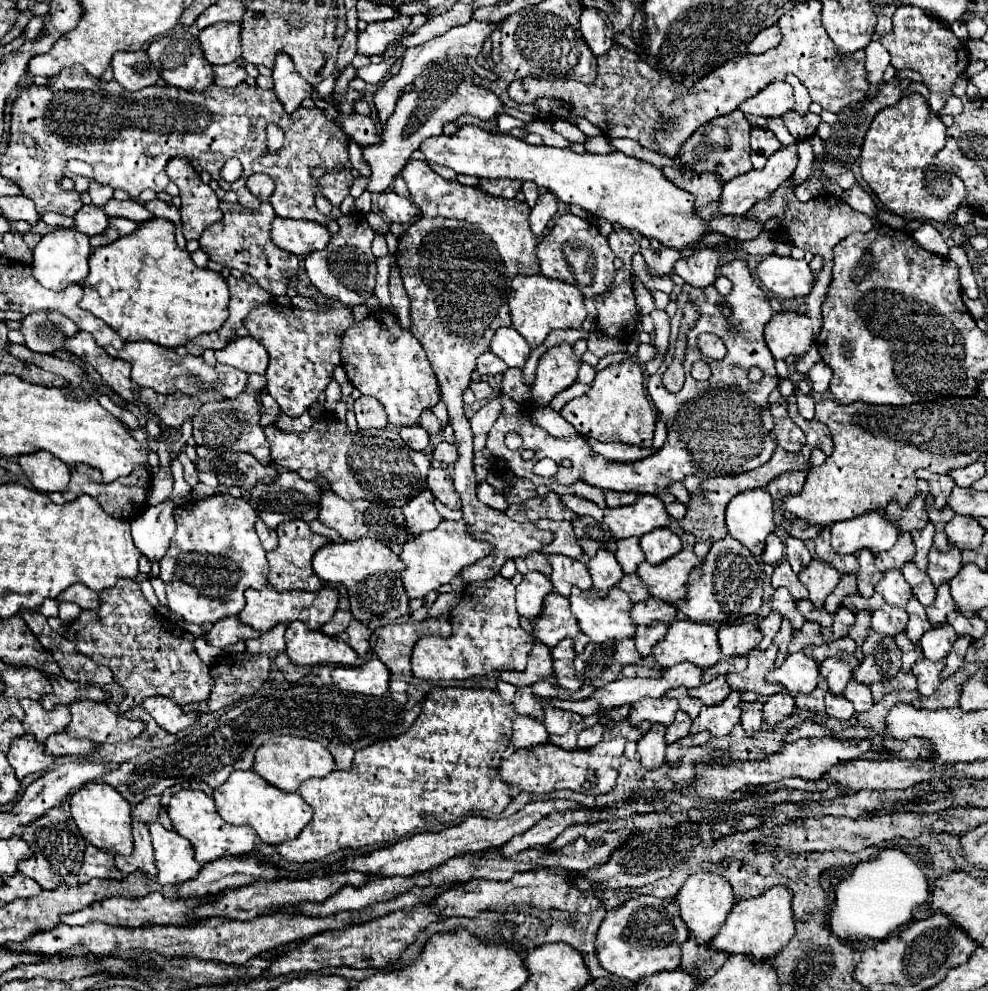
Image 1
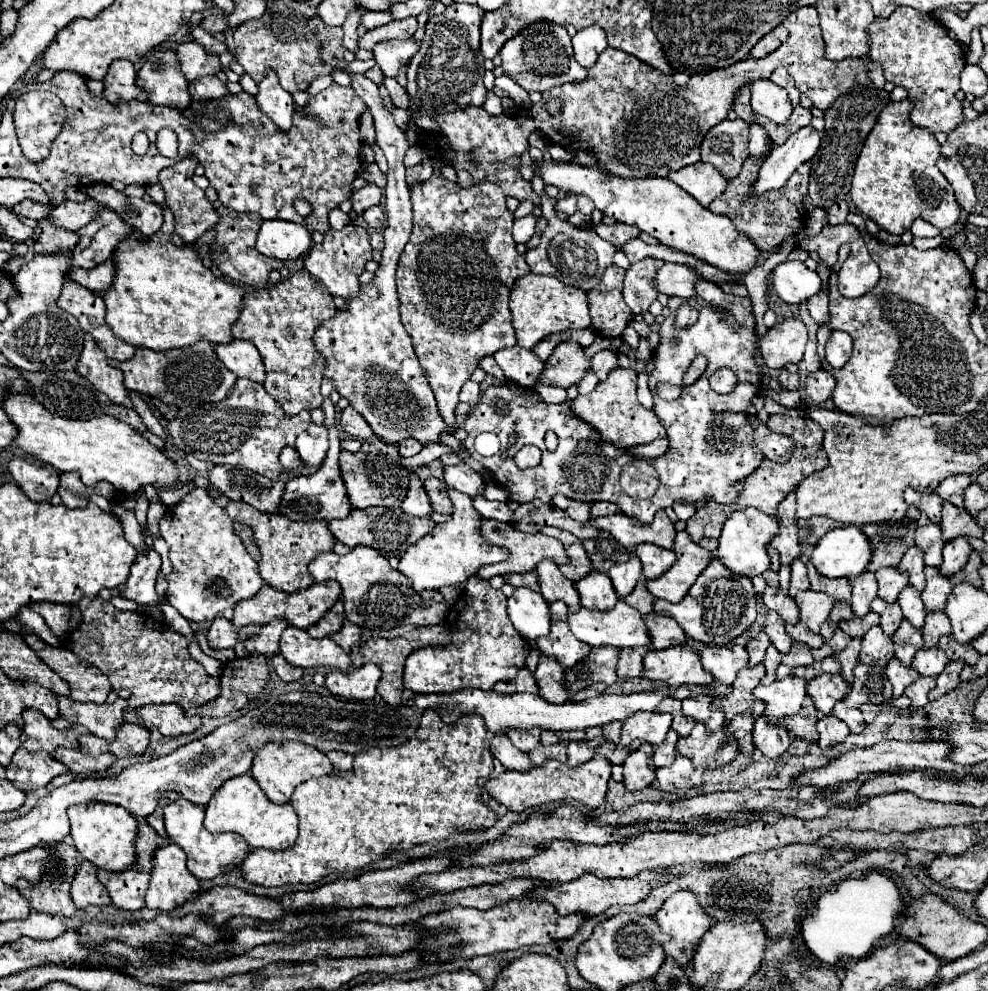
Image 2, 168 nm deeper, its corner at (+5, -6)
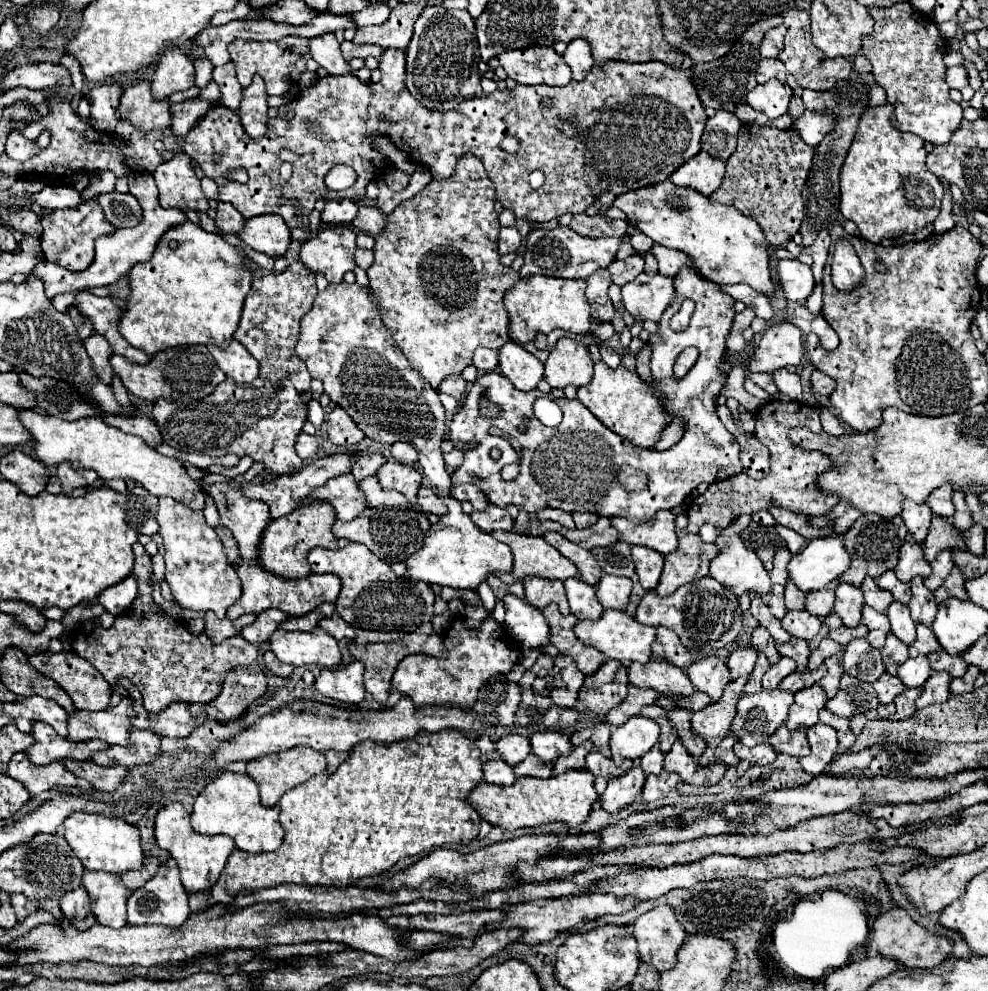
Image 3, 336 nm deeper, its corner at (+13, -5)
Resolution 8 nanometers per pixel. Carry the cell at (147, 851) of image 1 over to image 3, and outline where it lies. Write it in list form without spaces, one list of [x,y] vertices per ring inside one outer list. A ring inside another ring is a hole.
[[[87,870],[83,874],[83,886],[91,898],[91,912],[99,924],[109,928],[123,928],[127,924],[125,902],[131,892],[121,886],[117,874]]]

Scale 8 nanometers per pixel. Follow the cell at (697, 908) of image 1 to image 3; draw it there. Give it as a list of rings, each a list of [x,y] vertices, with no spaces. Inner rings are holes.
[[[661,904],[635,920],[631,936],[637,940],[639,960],[651,964],[661,974],[675,966],[677,950],[687,934],[681,930],[671,906]]]

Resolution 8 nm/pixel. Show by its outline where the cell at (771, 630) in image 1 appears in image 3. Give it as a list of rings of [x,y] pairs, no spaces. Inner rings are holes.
[[[743,648],[743,650],[735,650],[729,658],[727,658],[727,668],[731,672],[731,678],[739,678],[739,676],[747,676],[753,672],[757,660],[757,650],[753,648]]]

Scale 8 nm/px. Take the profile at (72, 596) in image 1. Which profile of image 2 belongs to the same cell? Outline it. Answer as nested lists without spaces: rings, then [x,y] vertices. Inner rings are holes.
[[[33,603],[29,607],[45,619],[49,629],[57,637],[61,637],[61,633],[67,631],[67,623],[71,617],[71,605],[65,605],[65,603]]]

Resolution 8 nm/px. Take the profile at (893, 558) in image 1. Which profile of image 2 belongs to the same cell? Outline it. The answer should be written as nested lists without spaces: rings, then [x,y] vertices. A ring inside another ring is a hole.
[[[885,567],[885,569],[879,569],[875,573],[877,577],[877,583],[879,583],[879,597],[885,599],[887,603],[893,603],[901,589],[909,583],[909,575],[905,571],[901,571],[899,567]]]

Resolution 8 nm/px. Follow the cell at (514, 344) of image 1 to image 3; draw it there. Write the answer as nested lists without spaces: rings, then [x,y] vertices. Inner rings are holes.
[[[511,340],[499,350],[499,368],[503,376],[507,376],[511,384],[523,392],[537,388],[543,378],[543,362]]]

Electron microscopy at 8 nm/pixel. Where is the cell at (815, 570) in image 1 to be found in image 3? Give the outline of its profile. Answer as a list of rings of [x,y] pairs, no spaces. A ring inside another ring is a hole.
[[[793,610],[793,612],[787,612],[785,618],[781,620],[783,628],[795,636],[795,638],[801,638],[801,640],[813,640],[821,628],[821,620],[819,618],[813,618],[807,610]]]

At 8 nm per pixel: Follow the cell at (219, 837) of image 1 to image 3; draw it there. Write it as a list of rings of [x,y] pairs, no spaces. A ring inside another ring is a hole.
[[[179,802],[159,808],[159,812],[155,816],[155,840],[157,840],[157,846],[161,850],[167,850],[171,854],[171,858],[177,862],[177,866],[181,870],[181,882],[187,892],[211,890],[213,884],[217,882],[219,874],[223,872],[229,854],[235,850],[233,840],[229,836],[211,838],[211,836],[197,834],[191,828],[189,812]]]

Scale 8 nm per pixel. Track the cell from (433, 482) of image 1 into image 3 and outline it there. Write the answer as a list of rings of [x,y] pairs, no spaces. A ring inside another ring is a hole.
[[[421,486],[419,494],[417,494],[417,502],[419,502],[419,506],[423,508],[425,514],[437,514],[437,516],[447,514],[447,506],[445,506],[445,504],[437,498],[437,494],[435,494],[431,488],[427,488],[427,486]]]

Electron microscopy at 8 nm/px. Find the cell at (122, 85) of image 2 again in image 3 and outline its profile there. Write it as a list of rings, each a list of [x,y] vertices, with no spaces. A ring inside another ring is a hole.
[[[105,84],[87,92],[87,100],[91,104],[89,124],[105,134],[113,134],[117,126],[117,106],[119,106],[121,86]]]

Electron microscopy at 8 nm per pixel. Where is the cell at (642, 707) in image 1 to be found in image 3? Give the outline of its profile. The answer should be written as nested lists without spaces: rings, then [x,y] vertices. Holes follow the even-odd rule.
[[[633,716],[629,718],[627,724],[619,728],[611,728],[611,752],[613,752],[613,762],[619,766],[619,758],[625,760],[639,760],[643,754],[647,754],[659,738],[659,724],[643,718],[643,716]]]

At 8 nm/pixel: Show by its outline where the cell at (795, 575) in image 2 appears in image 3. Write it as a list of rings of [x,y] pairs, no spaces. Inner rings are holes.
[[[791,582],[785,586],[785,606],[787,606],[787,610],[805,608],[805,594],[801,594],[801,590],[797,590]]]

